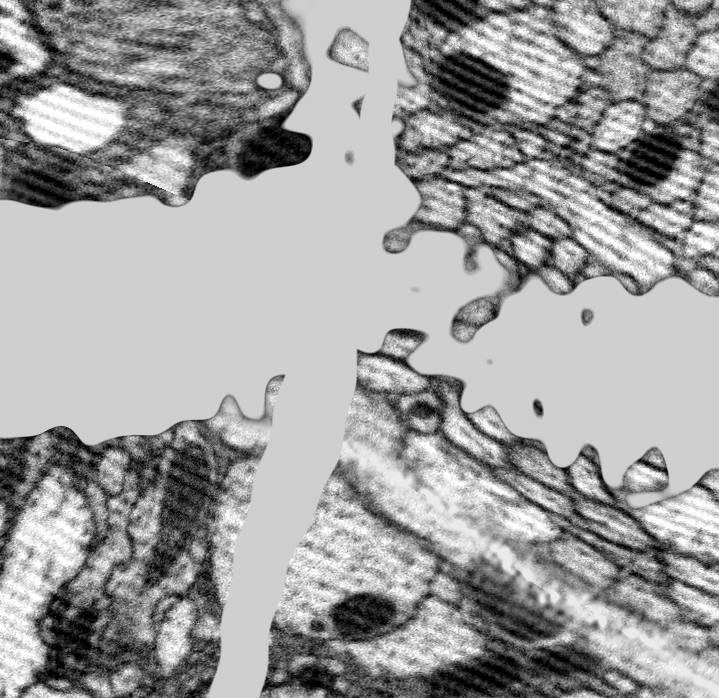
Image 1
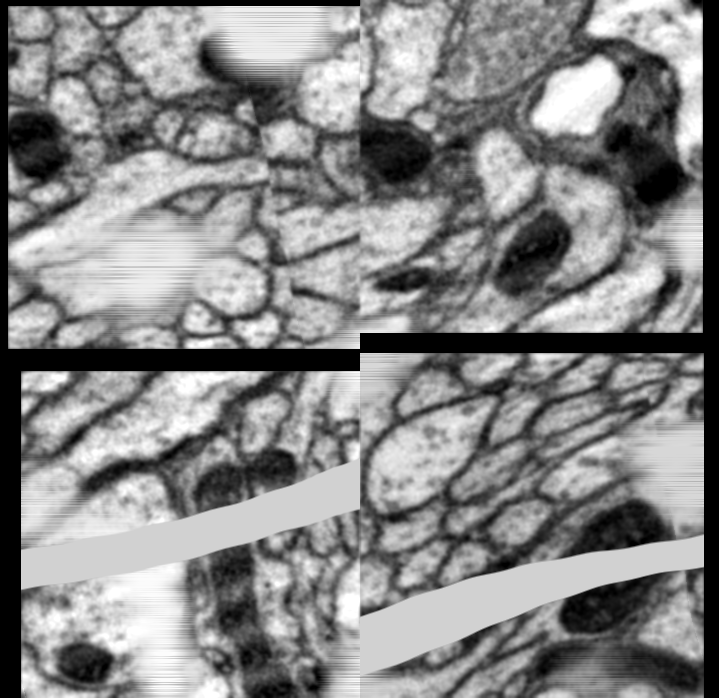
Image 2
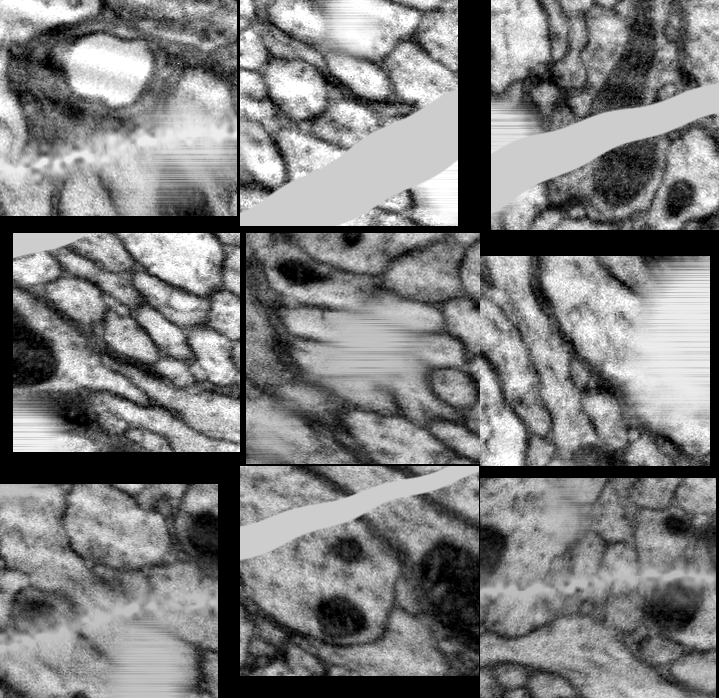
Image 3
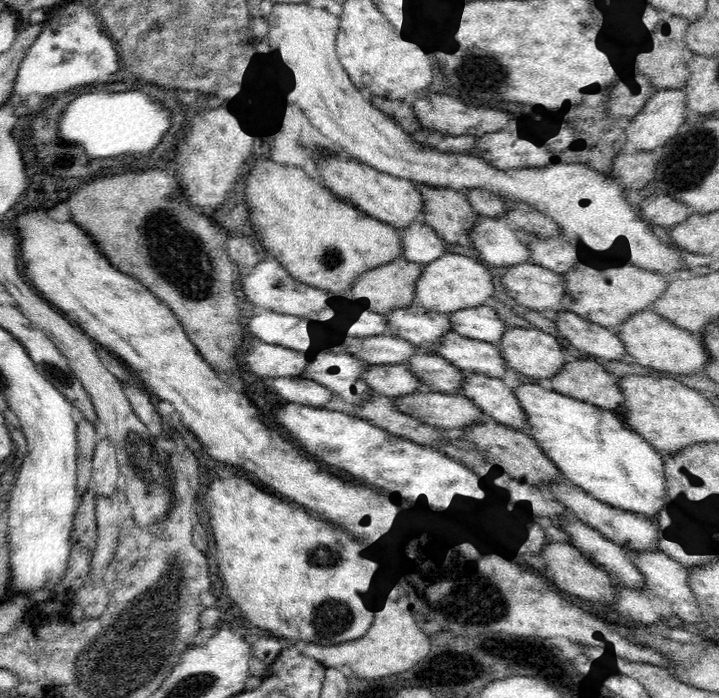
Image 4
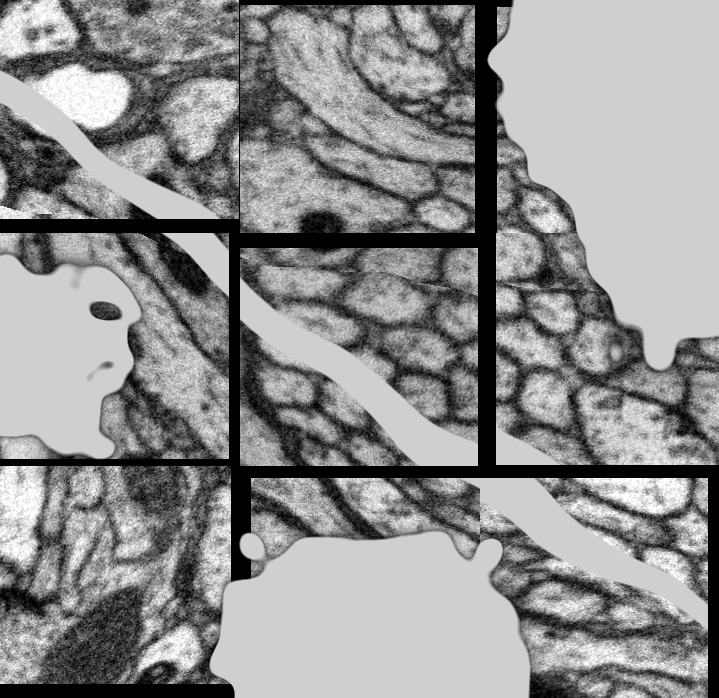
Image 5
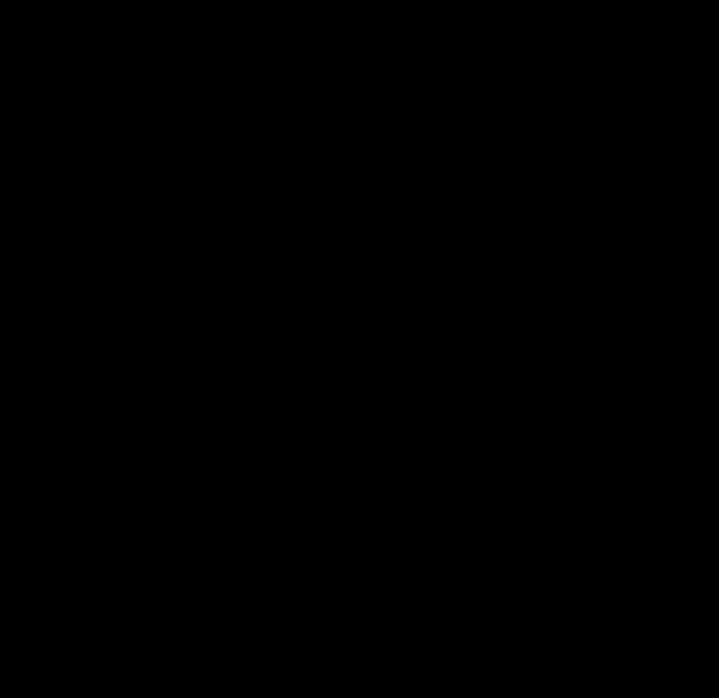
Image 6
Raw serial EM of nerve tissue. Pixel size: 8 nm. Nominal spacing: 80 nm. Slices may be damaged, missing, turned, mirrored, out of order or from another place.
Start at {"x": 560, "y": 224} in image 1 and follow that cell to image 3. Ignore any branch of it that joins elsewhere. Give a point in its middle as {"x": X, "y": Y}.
{"x": 552, "y": 690}

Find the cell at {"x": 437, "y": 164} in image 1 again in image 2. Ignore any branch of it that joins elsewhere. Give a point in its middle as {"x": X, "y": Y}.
{"x": 307, "y": 180}

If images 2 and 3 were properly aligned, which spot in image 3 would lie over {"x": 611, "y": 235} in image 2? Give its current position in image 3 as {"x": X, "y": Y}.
{"x": 119, "y": 193}

